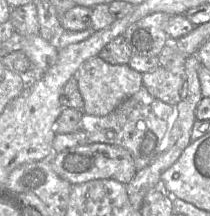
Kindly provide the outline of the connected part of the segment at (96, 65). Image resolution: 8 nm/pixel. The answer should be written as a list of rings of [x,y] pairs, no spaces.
[[[100,57],[84,62],[76,72],[79,91],[84,100],[83,113],[92,116],[106,116],[113,112],[123,101],[137,93],[142,87],[143,74],[128,65],[111,65]]]

